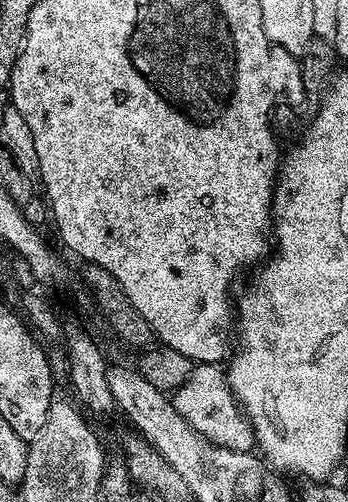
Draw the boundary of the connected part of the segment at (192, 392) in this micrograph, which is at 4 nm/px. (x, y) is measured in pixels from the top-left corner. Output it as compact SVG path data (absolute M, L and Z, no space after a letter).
M193 364L190 379L186 379L186 383L182 383L171 394L170 400L172 406L178 411L178 415L195 433L202 434L207 441L230 451L253 452L252 425L236 401L232 388L228 385L228 376L219 364Z

